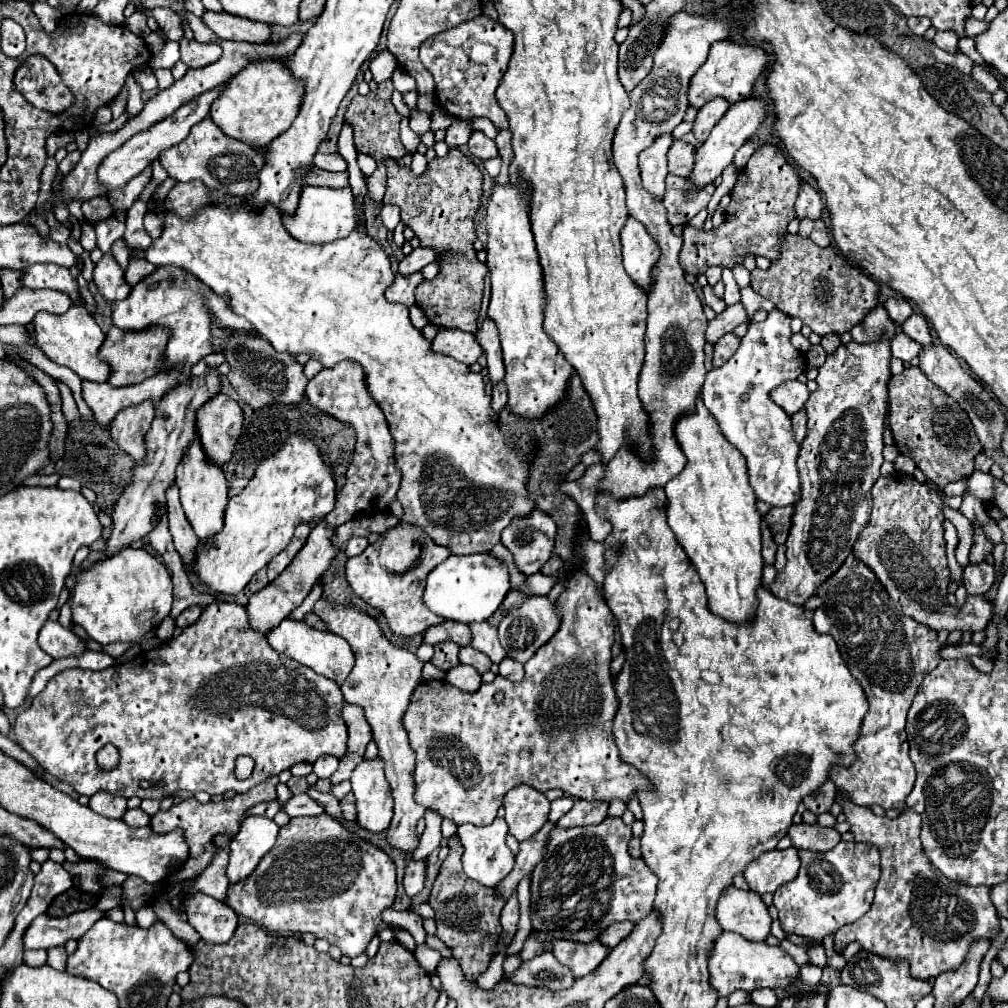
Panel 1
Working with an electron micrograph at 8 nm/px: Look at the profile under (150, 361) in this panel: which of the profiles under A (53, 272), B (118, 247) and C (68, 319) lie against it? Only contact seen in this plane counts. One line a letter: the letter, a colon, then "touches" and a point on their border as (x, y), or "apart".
A: apart
B: apart
C: touches (104, 360)

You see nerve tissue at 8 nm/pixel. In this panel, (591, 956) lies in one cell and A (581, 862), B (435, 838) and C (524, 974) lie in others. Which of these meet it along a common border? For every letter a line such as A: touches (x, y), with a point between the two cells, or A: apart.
A: touches (565, 939)
B: apart
C: touches (562, 964)

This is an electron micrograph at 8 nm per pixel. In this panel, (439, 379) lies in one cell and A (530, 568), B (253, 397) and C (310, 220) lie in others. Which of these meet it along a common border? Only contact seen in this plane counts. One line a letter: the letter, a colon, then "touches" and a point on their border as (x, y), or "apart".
A: touches (513, 520)
B: touches (275, 349)
C: touches (312, 242)

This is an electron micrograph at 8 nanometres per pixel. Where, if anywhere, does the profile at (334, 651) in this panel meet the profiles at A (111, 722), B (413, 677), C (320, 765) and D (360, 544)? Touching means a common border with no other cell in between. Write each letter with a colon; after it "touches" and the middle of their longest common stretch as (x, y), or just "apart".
A: touches (300, 662)
B: touches (350, 647)
C: apart
D: apart

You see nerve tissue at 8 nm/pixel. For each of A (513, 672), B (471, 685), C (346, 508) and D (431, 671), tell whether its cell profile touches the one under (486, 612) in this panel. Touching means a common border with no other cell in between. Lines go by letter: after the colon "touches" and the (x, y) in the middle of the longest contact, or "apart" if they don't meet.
A: apart
B: apart
C: apart
D: apart

